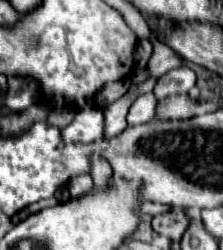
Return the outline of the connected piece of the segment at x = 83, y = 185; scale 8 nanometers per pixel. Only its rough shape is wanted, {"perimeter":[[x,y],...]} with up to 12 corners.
{"perimeter":[[79,174],[67,184],[73,198],[83,196],[93,186],[89,174]]}

